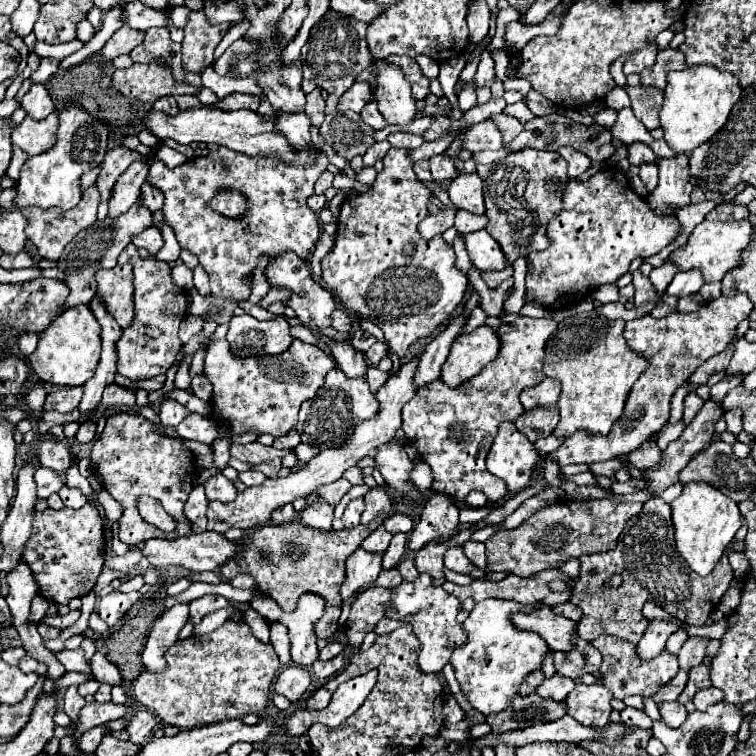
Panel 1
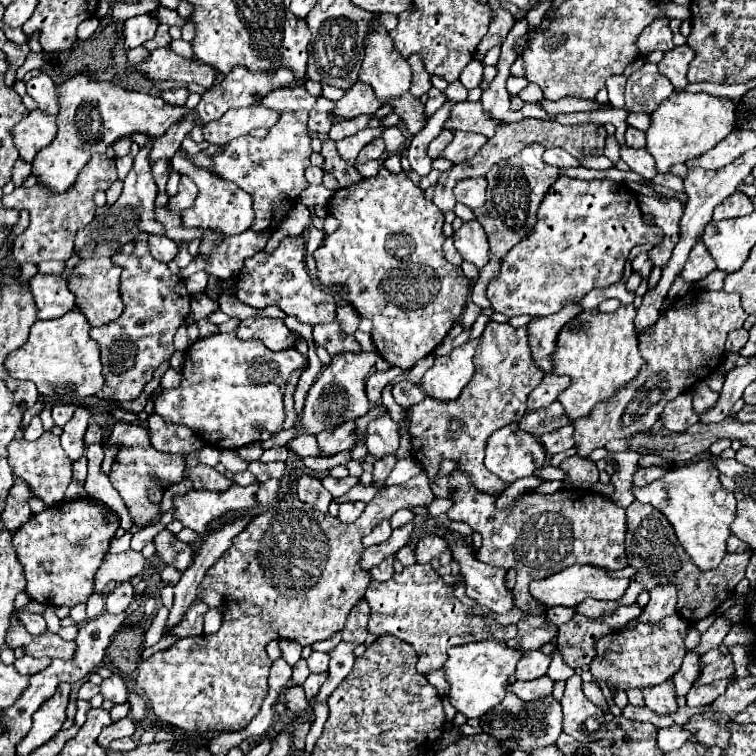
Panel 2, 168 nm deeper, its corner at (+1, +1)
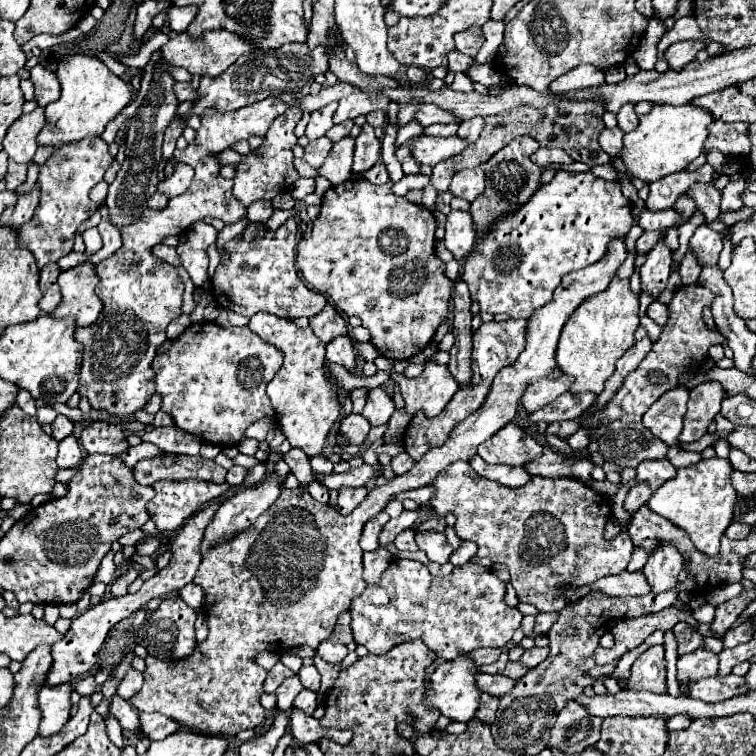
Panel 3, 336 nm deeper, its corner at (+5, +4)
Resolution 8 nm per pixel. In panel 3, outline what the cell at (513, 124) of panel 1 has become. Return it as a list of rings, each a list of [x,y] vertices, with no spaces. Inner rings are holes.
[[[423,104],[421,110],[415,114],[415,120],[421,122],[423,126],[431,126],[431,124],[439,124],[439,122],[459,122],[459,118],[435,104]]]

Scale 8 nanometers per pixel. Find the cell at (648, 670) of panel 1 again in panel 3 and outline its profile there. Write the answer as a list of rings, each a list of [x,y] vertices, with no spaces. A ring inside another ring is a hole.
[[[677,622],[671,632],[675,634],[675,640],[677,640],[677,652],[679,656],[687,654],[687,652],[693,652],[697,648],[703,646],[703,636],[697,632],[697,628],[691,628],[687,622]]]

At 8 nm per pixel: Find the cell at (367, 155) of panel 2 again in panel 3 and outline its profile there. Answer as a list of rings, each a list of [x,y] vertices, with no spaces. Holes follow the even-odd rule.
[[[369,124],[363,126],[361,134],[355,140],[355,160],[353,160],[353,172],[365,172],[371,166],[375,166],[381,158],[381,140],[375,136],[373,128]]]

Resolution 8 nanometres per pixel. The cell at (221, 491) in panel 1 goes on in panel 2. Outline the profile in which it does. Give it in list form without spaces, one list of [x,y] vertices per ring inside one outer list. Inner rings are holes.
[[[195,465],[195,467],[187,467],[185,469],[185,479],[193,481],[195,489],[209,489],[209,491],[225,491],[231,487],[231,481],[217,473],[213,467],[209,465]]]

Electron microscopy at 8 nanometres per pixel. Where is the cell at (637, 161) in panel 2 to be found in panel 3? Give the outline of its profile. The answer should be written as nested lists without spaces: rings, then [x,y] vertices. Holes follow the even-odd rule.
[[[605,128],[605,130],[601,132],[599,142],[601,142],[601,148],[603,148],[611,158],[615,158],[617,154],[621,154],[621,148],[623,148],[623,132],[621,132],[621,128],[611,128],[611,130]]]

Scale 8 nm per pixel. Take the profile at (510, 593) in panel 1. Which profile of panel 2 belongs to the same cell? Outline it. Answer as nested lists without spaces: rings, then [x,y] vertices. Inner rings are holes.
[[[573,565],[569,569],[563,569],[557,575],[551,575],[547,579],[541,581],[533,581],[529,591],[531,595],[541,601],[547,607],[553,605],[563,605],[563,607],[571,607],[575,609],[579,603],[583,603],[585,599],[599,599],[599,601],[619,601],[625,595],[625,589],[629,587],[629,579],[617,579],[617,577],[609,577],[605,571],[597,569],[597,567],[587,567],[587,565]]]

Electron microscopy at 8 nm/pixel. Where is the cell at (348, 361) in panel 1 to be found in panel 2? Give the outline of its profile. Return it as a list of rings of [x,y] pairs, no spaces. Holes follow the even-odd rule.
[[[331,321],[325,325],[313,325],[313,341],[325,347],[331,357],[335,357],[337,353],[345,353],[345,351],[361,353],[361,345],[355,341],[355,337],[343,333],[337,321]]]

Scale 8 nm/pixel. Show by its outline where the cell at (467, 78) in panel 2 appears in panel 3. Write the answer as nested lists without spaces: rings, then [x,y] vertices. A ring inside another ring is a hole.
[[[459,50],[451,52],[451,54],[449,54],[449,66],[447,66],[447,75],[444,78],[445,84],[451,84],[457,72],[469,72],[471,64],[473,64],[473,58],[469,58],[469,56],[461,54]]]

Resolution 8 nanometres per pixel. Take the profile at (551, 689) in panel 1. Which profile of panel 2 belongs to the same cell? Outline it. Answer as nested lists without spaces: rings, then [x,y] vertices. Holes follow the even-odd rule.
[[[547,675],[533,681],[515,681],[509,685],[507,691],[515,693],[523,701],[535,701],[535,699],[547,697],[553,691],[553,681]]]

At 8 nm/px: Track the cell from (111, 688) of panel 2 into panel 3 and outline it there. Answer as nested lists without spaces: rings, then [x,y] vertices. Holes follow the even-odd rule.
[[[115,694],[111,698],[111,708],[109,712],[119,720],[119,724],[125,728],[125,730],[133,730],[137,732],[137,712],[133,710],[133,706],[127,702],[127,700],[121,700],[119,694]]]

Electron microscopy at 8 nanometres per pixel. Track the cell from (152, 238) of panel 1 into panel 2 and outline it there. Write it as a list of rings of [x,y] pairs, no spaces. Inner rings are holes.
[[[149,235],[149,247],[151,247],[151,255],[161,263],[169,263],[177,255],[177,243],[171,241],[169,237]]]

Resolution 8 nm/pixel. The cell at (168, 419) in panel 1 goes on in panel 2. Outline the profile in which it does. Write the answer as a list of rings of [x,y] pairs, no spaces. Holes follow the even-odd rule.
[[[155,413],[147,419],[147,427],[149,427],[151,445],[157,451],[187,455],[187,453],[203,449],[203,441],[197,435],[193,435],[193,431],[189,431],[187,427],[181,427],[181,425],[165,423]]]

